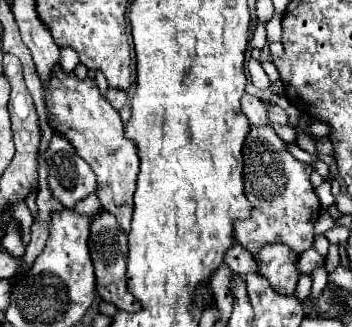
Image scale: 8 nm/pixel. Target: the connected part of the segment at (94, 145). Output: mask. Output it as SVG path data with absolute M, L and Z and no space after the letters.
M57 65L45 91L45 103L49 111L49 123L55 131L65 135L75 147L77 155L83 157L97 175L97 197L105 211L113 213L121 227L127 231L133 213L135 179L139 173L137 145L125 137L125 125L119 113L101 97L93 79L79 81L73 73L63 73Z

